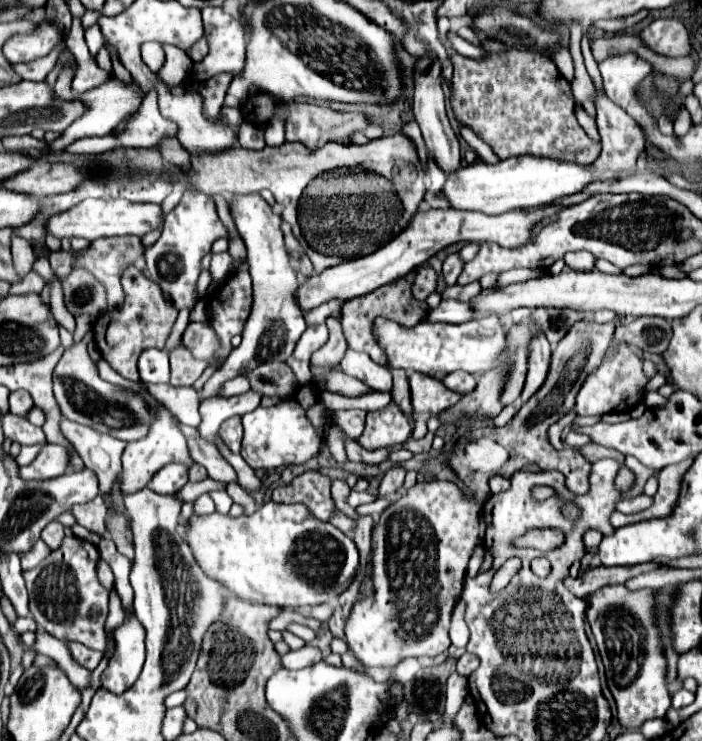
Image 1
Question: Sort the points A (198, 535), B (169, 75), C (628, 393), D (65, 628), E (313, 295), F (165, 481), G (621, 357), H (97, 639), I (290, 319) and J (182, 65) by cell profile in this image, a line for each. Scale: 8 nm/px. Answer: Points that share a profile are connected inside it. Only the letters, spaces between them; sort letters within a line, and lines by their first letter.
A
B J
C G
D H
E
F
I

